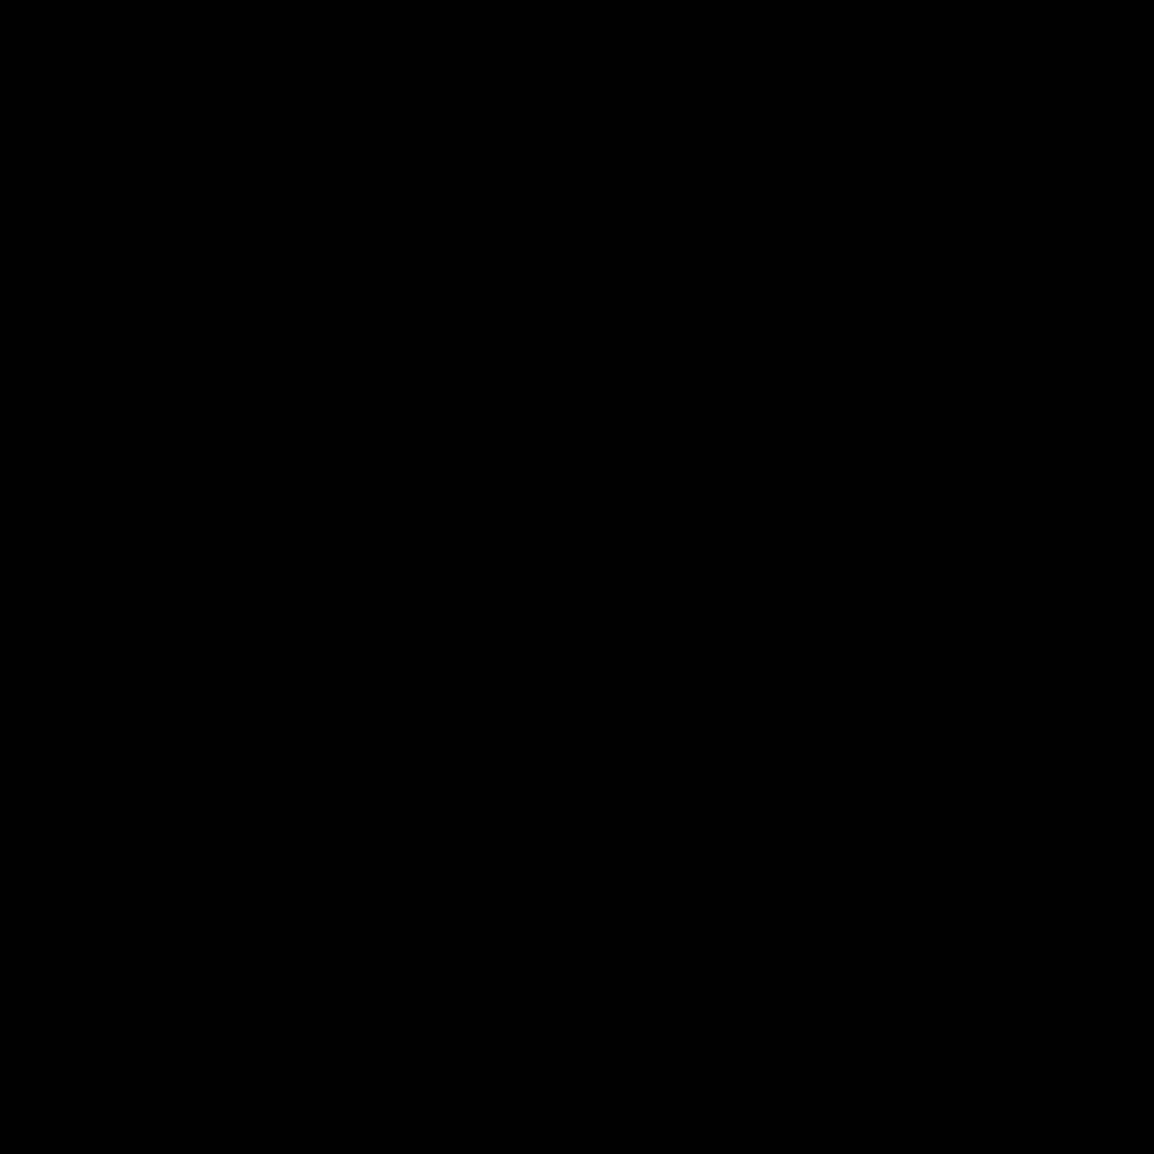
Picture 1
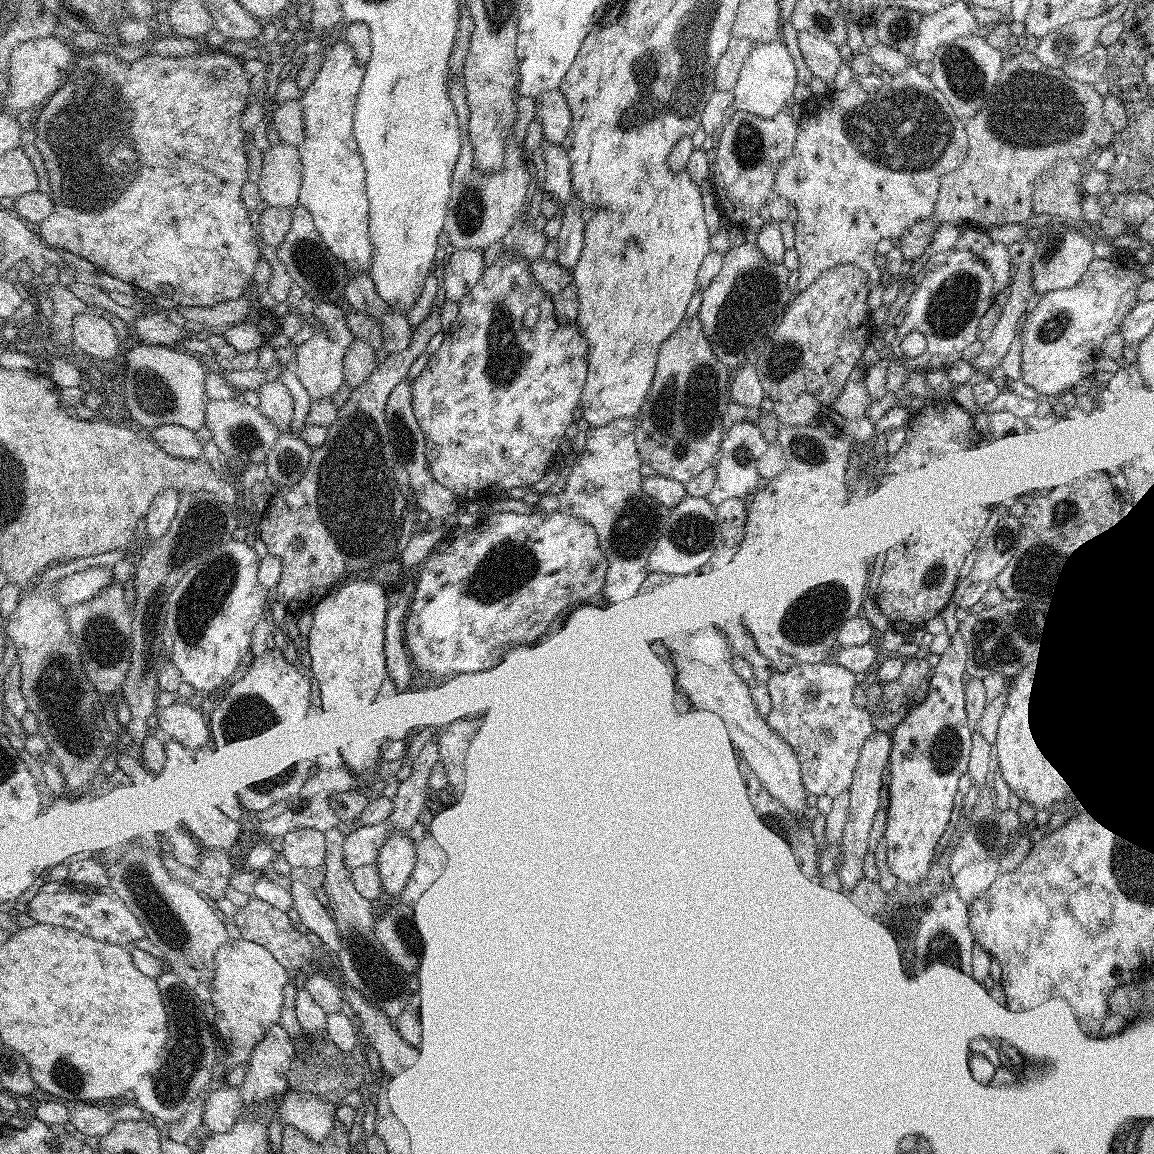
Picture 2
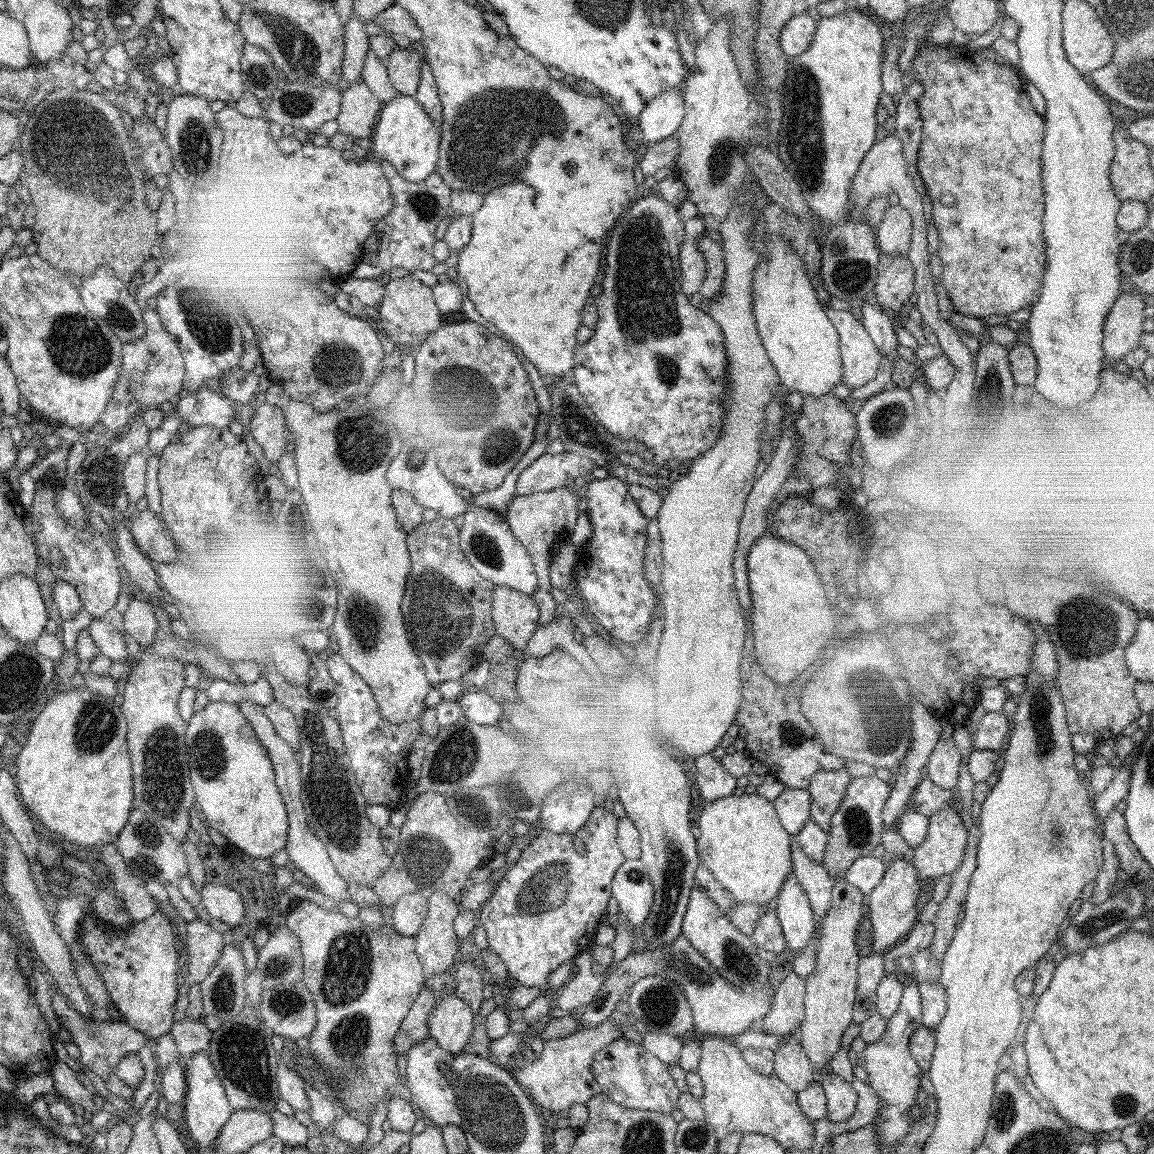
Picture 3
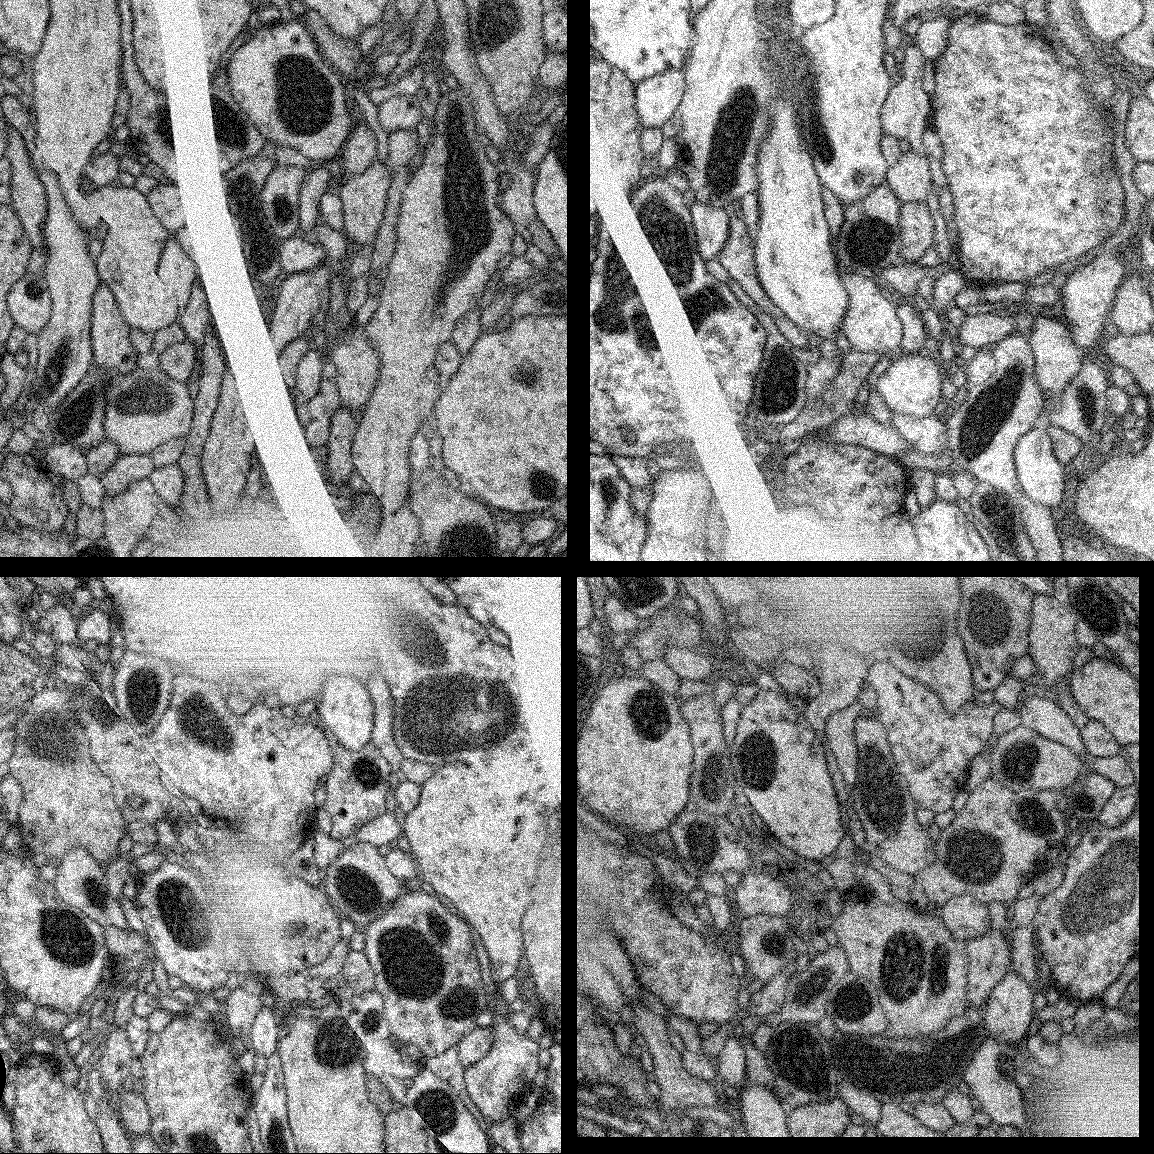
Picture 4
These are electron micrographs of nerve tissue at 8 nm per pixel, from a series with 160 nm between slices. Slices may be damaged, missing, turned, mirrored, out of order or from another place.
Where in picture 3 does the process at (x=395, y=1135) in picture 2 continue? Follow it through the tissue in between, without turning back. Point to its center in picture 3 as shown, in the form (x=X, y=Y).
(x=830, y=993)

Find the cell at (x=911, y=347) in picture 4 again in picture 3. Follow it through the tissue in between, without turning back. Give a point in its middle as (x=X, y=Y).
(x=882, y=332)

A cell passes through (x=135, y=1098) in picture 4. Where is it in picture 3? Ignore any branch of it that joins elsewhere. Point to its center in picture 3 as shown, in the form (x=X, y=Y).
(x=148, y=529)

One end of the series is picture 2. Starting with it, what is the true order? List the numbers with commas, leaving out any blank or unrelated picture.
2, 4, 3

